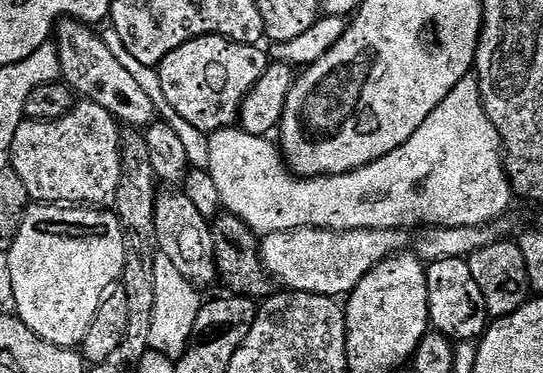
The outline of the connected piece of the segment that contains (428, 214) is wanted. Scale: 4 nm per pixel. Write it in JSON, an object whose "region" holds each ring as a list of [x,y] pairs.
{"region":[[[468,80],[460,81],[455,86],[451,95],[447,95],[447,99],[443,99],[443,103],[439,103],[439,107],[435,107],[435,111],[431,111],[431,115],[427,115],[427,119],[423,119],[423,127],[419,127],[419,131],[415,131],[415,135],[411,135],[411,139],[407,139],[407,143],[403,143],[403,147],[395,147],[395,151],[391,151],[391,155],[383,155],[383,159],[375,159],[375,163],[367,163],[350,173],[331,173],[323,177],[298,177],[286,164],[280,148],[274,142],[273,145],[269,142],[271,140],[268,136],[256,137],[248,134],[242,127],[230,127],[221,129],[218,133],[208,134],[207,141],[209,141],[207,168],[211,179],[215,179],[216,185],[219,186],[222,206],[228,212],[234,213],[241,221],[245,221],[247,227],[258,235],[291,231],[292,229],[330,229],[336,233],[359,231],[360,229],[400,229],[405,231],[410,228],[408,225],[413,225],[416,221],[426,221],[426,226],[442,229],[475,227],[500,222],[502,220],[500,217],[508,211],[509,204],[515,201],[513,186],[509,184],[509,174],[505,172],[501,132],[497,130],[495,123],[491,123],[487,111],[481,106],[476,84],[470,83]]]}

